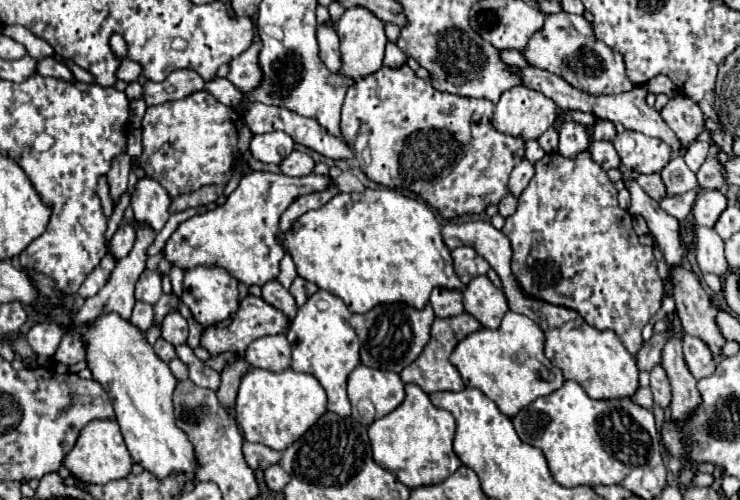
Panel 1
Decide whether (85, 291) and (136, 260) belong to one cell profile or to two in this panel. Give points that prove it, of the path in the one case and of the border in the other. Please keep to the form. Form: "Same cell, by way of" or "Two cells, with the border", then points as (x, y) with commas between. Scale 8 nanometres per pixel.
Two cells, with the border (86, 299), (95, 296), (106, 285), (108, 278), (110, 278), (110, 274), (114, 271), (114, 268), (116, 267), (117, 261)

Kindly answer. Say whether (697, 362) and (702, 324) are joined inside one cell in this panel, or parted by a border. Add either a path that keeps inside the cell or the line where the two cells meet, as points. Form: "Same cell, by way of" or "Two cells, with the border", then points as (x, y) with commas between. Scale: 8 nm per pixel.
Two cells, with the border (685, 334), (691, 334), (692, 336), (704, 339), (704, 342), (707, 342), (710, 350), (712, 350), (712, 354), (720, 358)

